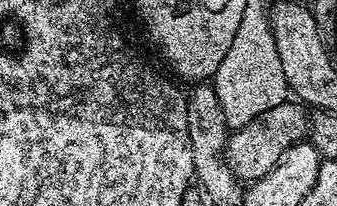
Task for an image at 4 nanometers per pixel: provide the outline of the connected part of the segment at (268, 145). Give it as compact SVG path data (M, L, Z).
M284 102L273 106L273 110L265 110L253 122L244 128L236 128L228 135L225 149L225 163L229 171L240 182L254 182L260 180L277 166L281 157L293 145L300 143L309 132L309 112L302 103Z

